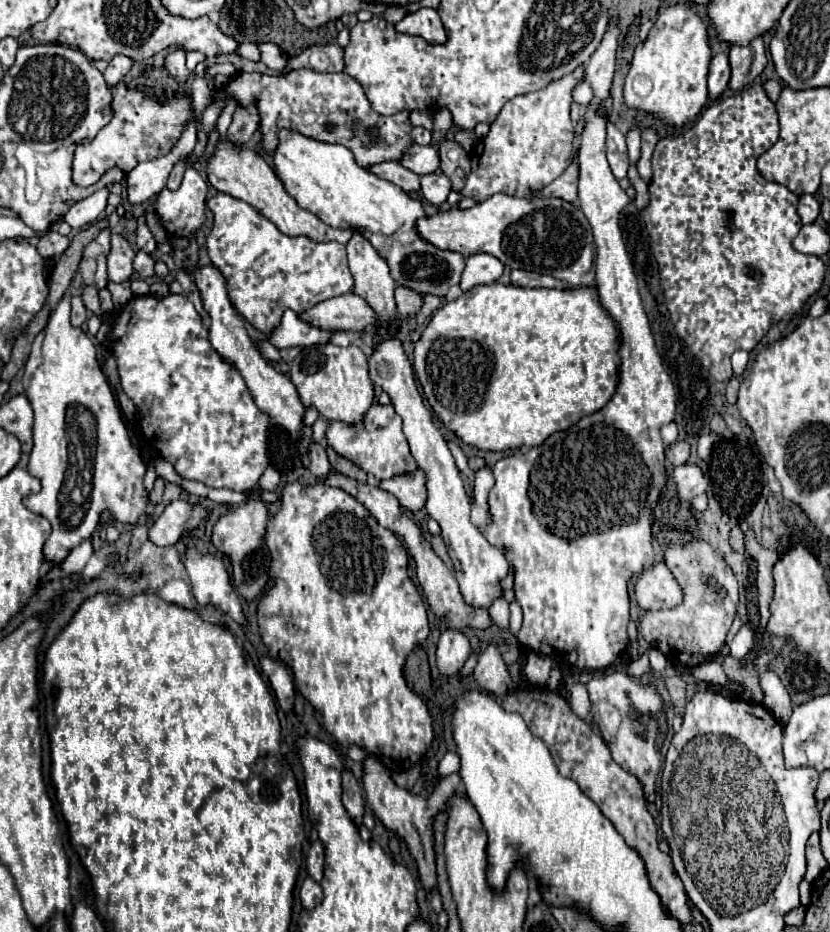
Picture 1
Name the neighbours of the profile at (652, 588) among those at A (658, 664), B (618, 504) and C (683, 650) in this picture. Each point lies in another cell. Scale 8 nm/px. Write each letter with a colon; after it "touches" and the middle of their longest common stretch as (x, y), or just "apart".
A: apart
B: touches (637, 575)
C: touches (679, 586)

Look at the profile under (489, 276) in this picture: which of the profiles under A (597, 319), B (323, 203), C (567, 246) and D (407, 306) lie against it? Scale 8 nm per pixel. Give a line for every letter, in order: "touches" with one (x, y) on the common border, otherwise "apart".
A: touches (479, 285)
B: touches (462, 273)
C: touches (488, 253)
D: apart

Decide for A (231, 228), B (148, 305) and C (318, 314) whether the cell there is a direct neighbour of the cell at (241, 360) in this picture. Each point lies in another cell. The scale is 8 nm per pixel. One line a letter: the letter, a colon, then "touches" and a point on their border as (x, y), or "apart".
A: touches (226, 288)
B: touches (240, 375)
C: apart

